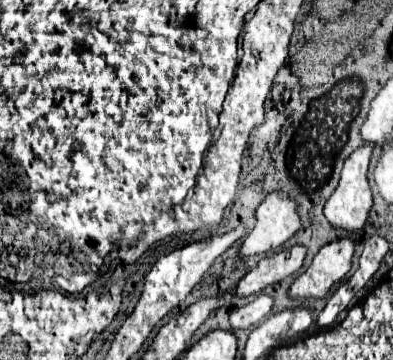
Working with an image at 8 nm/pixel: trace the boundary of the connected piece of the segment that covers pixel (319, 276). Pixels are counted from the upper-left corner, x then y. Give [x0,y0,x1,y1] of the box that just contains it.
[289,238,355,300]

